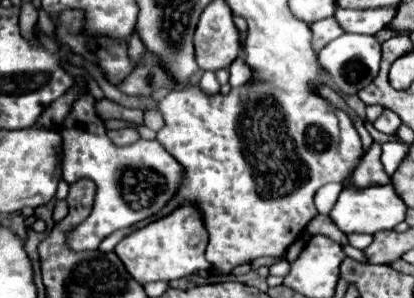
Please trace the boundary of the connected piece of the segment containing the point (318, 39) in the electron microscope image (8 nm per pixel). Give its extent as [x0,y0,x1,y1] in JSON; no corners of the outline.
[311,18,343,50]

